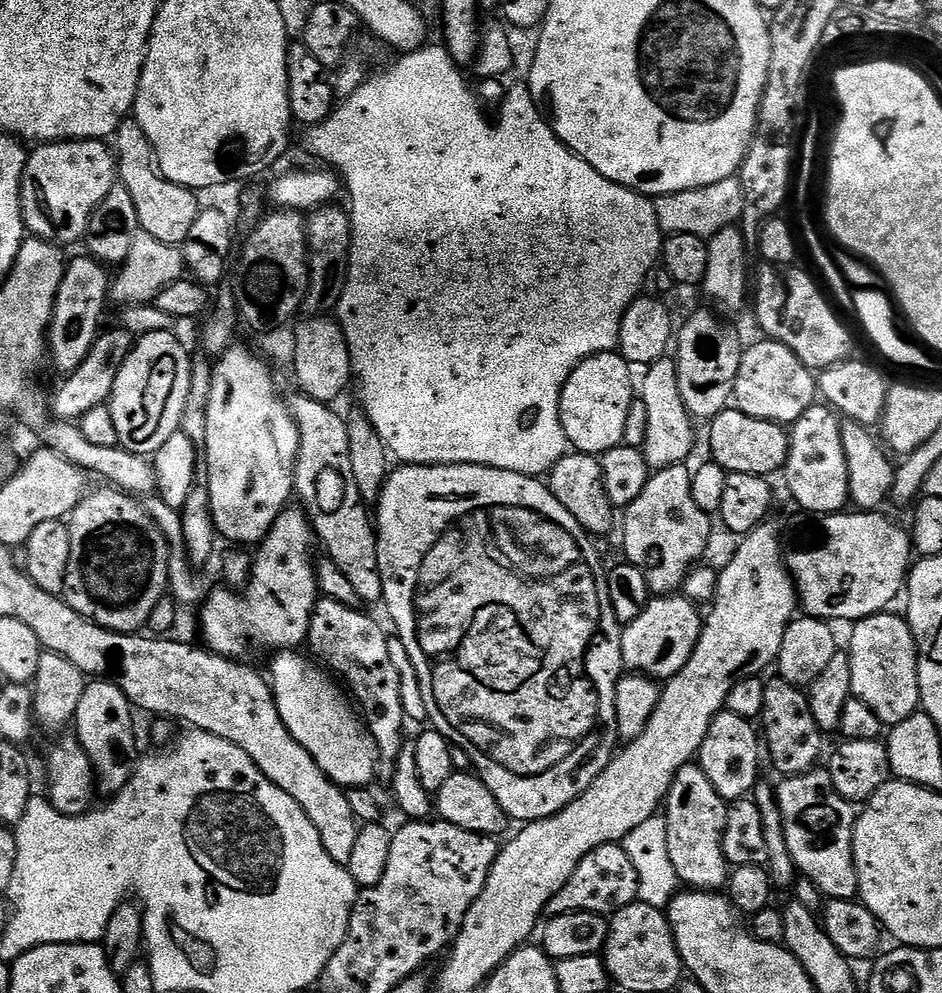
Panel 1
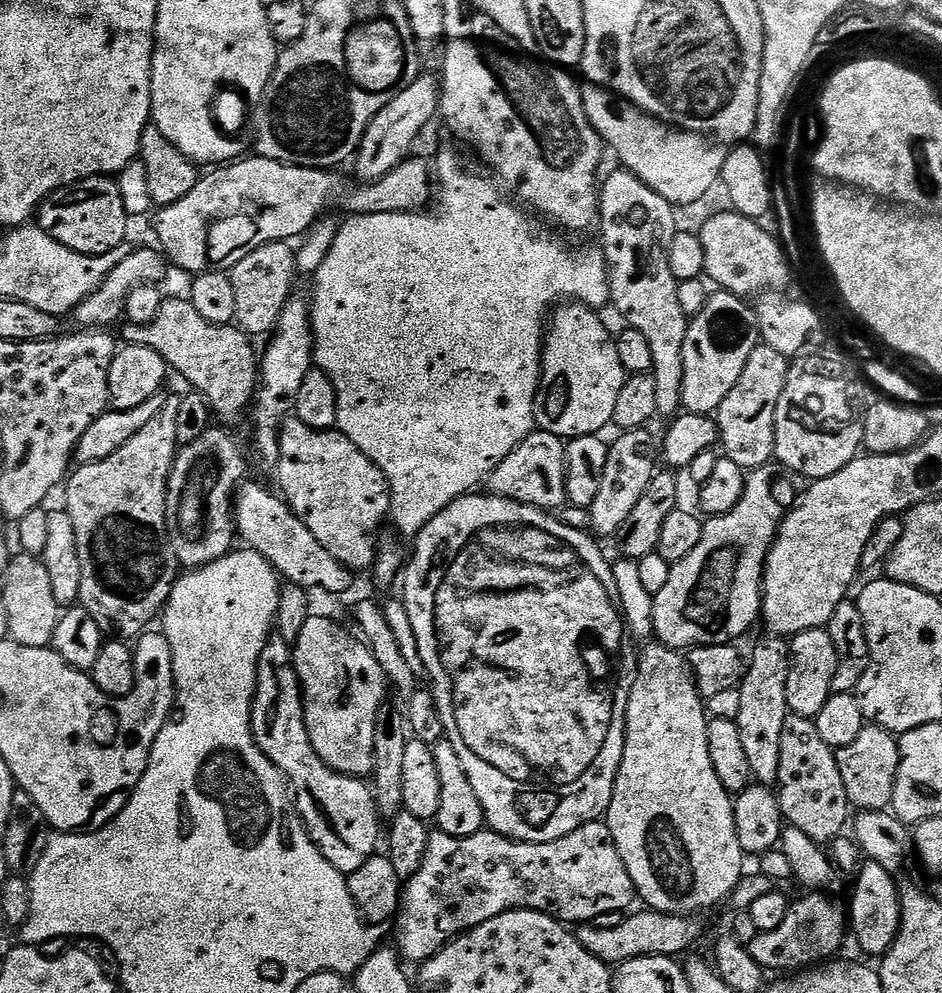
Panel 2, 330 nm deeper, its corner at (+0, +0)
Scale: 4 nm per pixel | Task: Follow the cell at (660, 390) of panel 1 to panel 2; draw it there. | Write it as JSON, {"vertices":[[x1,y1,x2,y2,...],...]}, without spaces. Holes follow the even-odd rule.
{"vertices":[[635,428,632,432,620,432,616,441,611,441,606,470,602,470,602,486,598,498,594,498,591,511,593,526,591,531,600,538,612,538,619,533,622,522,630,518,638,498,646,494,650,482,658,471,658,440,651,436,648,428]]}

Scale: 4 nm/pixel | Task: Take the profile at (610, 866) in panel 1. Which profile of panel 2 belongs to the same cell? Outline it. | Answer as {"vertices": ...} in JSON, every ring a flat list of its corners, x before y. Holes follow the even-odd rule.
{"vertices":[[604,822,583,824,578,830,566,834,566,838,541,844,511,840,491,830,461,840,436,830,428,837,422,866,418,866,416,873,403,885,400,906,394,917,394,947,405,961,423,962,435,952,442,951,448,941,482,926,482,922,490,918,498,918,503,912,541,912,565,926,583,926,595,922,602,914,631,909,632,899,635,901,637,896,630,870,626,870,626,862,622,862,622,854,618,854,618,846]]}

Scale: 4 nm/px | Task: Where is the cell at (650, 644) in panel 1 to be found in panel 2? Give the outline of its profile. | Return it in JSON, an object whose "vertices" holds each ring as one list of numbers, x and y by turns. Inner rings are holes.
{"vertices":[[769,462,764,467,755,469,745,479,744,493,742,494,742,498,738,498,738,506,734,506,734,510,730,510,721,516,713,516,704,520,702,542,698,542,698,546,694,546,694,550,690,550,690,554,686,554,686,558,682,558,678,563,672,565,670,582,666,582,666,587,655,596,653,602,653,630,655,632,655,639,659,643,667,644,669,648,677,650,691,650,701,648,702,646,710,646,711,644,731,644,739,641,739,636,746,635,755,624,758,624,764,607,764,567,768,561,768,555,772,549,773,542,776,540,780,523,783,522,784,517,788,515,789,511,796,507,805,488,805,477,800,476,797,472,791,472,789,468,777,466,775,463]]}

